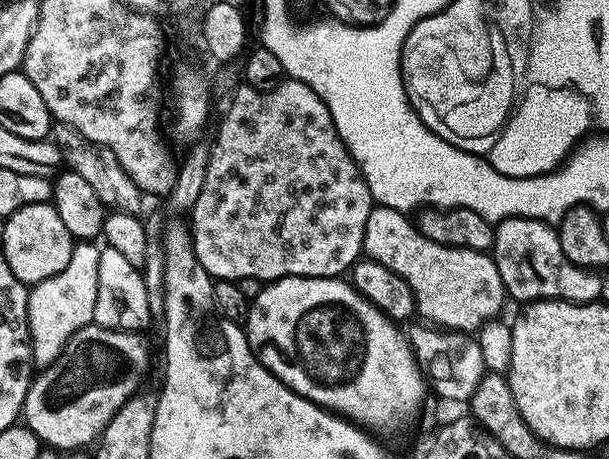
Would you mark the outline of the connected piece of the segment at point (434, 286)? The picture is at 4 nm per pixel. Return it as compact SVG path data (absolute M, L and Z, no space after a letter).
M374 206L373 212L367 217L367 229L363 229L361 250L366 260L378 262L405 279L413 291L416 314L422 315L425 318L422 320L430 321L432 324L453 331L476 333L489 319L498 318L502 314L501 306L507 303L505 286L492 254L439 245L439 241L423 237L423 233L417 229L416 222L406 212L397 211L395 208Z

